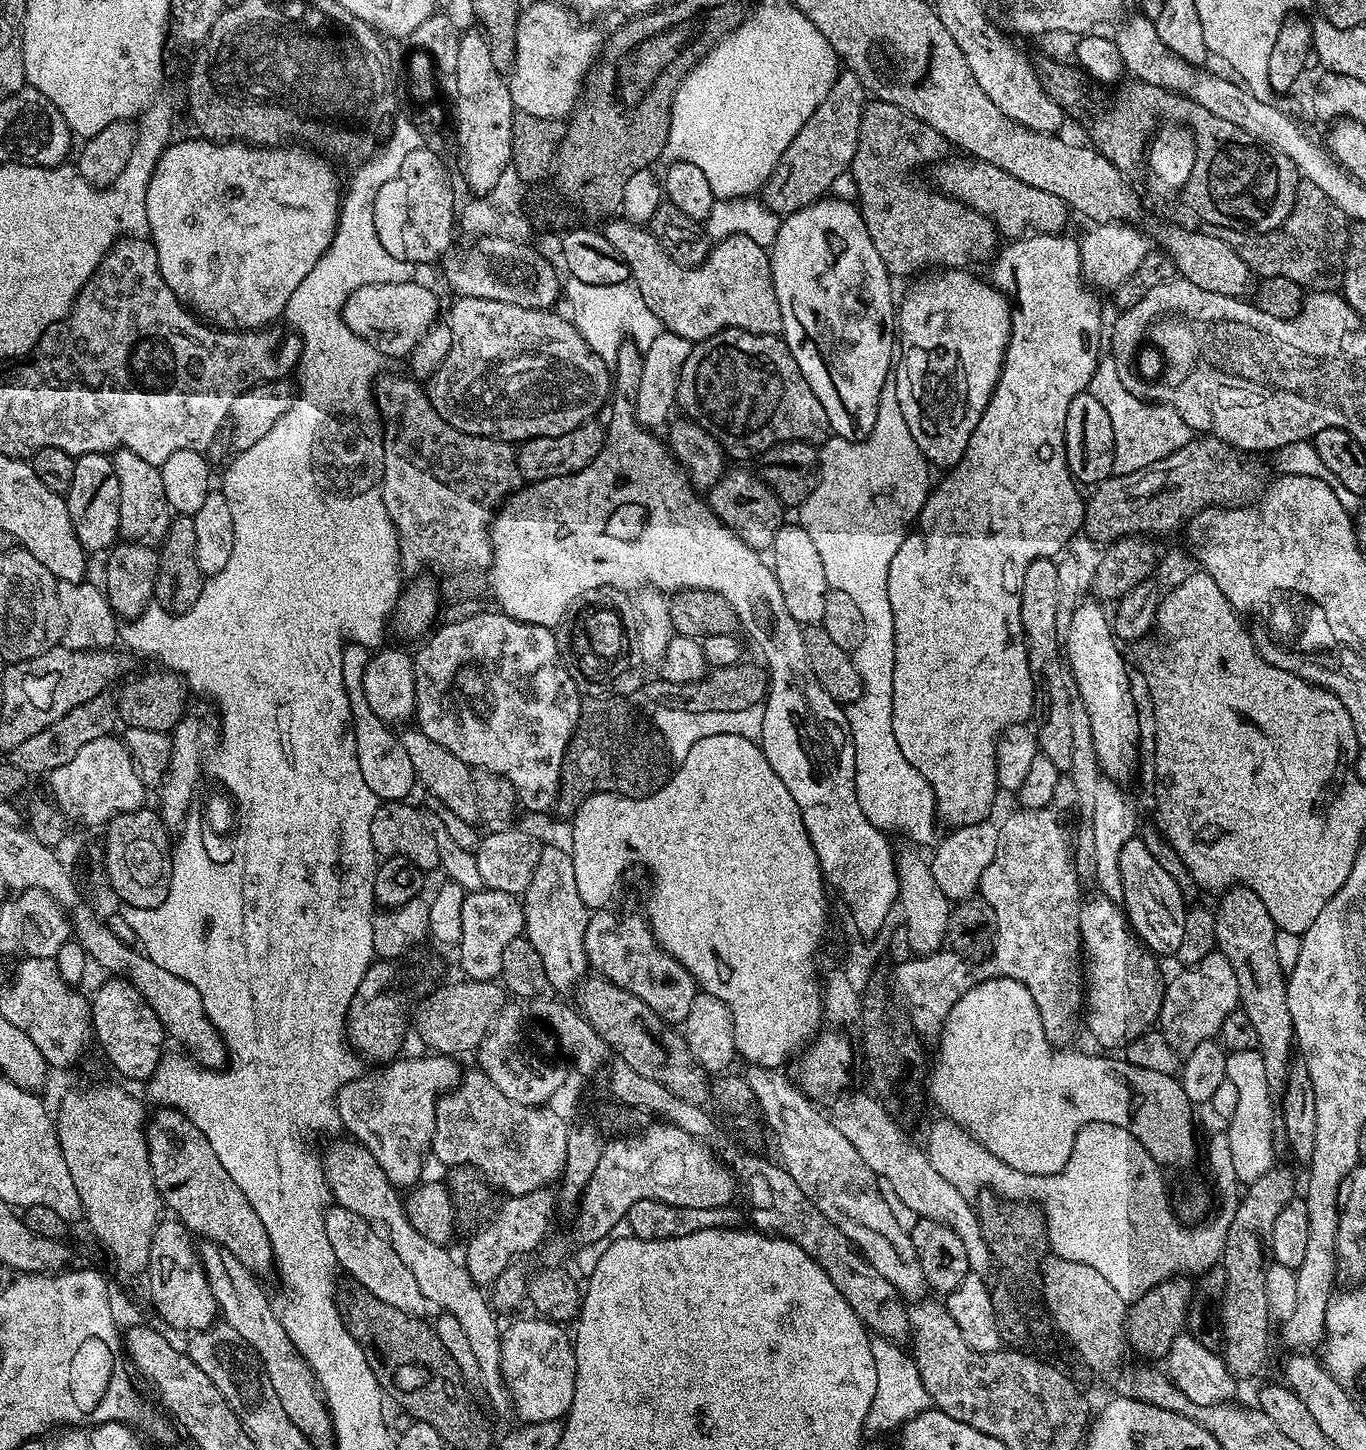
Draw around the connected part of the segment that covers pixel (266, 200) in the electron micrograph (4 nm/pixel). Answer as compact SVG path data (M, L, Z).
M180 140L168 144L164 153L157 160L149 189L146 190L147 235L158 254L158 266L166 286L174 290L181 304L187 306L201 321L221 330L263 330L275 325L284 315L288 299L298 290L302 278L314 270L318 258L332 245L336 227L340 219L342 192L336 189L336 176L332 168L320 156L311 156L300 148L288 146L253 146L247 142L217 142L215 140Z

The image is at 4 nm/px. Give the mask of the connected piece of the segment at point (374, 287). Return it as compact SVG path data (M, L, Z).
M415 279L397 284L367 284L354 292L344 303L344 325L358 338L374 344L381 357L407 357L416 343L432 325L437 323L440 304L436 296L424 284Z

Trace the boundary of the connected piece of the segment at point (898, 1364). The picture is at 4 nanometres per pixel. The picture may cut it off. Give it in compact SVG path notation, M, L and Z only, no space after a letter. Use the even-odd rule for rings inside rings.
M873 1335L872 1353L874 1366L878 1366L878 1390L874 1394L874 1402L870 1402L870 1410L864 1423L865 1433L895 1433L907 1420L913 1420L918 1414L929 1411L930 1401L922 1386L922 1378L918 1374L918 1366L911 1355L904 1353L897 1343L887 1340L885 1336Z

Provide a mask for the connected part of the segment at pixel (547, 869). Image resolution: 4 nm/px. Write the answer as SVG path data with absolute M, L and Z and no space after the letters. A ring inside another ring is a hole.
M541 847L538 866L534 866L534 878L522 894L524 905L524 931L528 941L542 957L546 966L546 978L557 992L575 989L585 979L590 965L586 958L584 935L590 910L578 894L578 882L574 882L574 862L571 851L564 848Z

